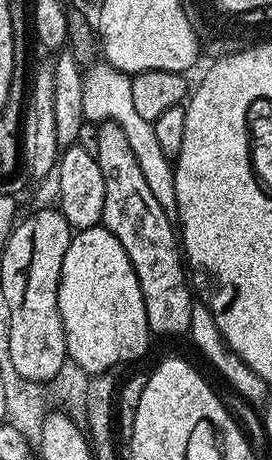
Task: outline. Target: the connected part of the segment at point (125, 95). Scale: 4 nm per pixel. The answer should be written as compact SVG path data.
M99 62L85 69L82 82L84 84L85 119L94 120L93 122L109 122L120 126L120 130L124 130L128 143L132 145L132 154L136 154L136 162L140 165L144 179L156 197L156 202L160 202L164 214L168 214L171 218L177 217L174 166L168 158L164 158L164 150L160 150L153 123L140 118L140 114L136 114L136 106L132 106L130 76L120 71L119 68L113 68L111 64Z

